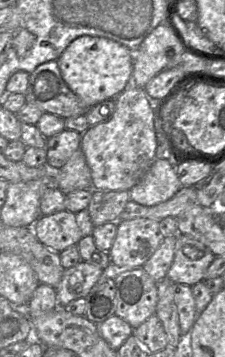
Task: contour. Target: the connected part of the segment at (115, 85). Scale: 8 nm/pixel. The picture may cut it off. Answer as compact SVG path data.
M81 36L72 41L57 60L67 86L87 109L109 99L115 99L132 84L133 53L122 44L108 38Z

